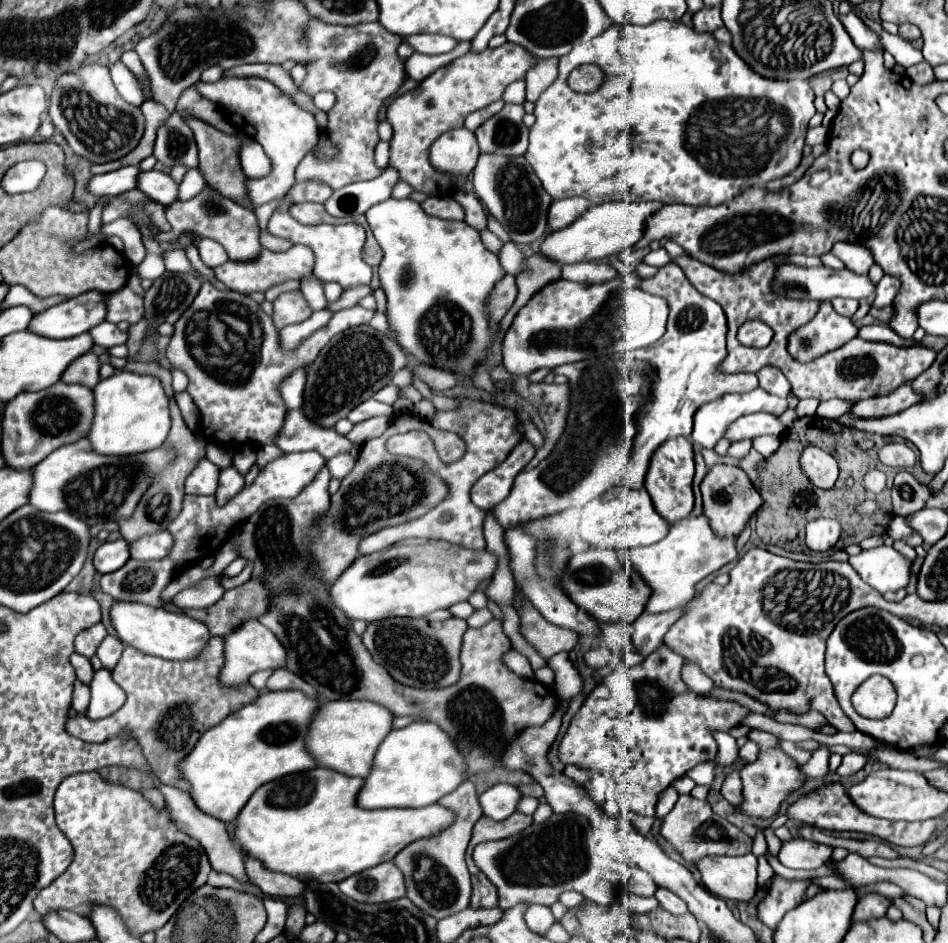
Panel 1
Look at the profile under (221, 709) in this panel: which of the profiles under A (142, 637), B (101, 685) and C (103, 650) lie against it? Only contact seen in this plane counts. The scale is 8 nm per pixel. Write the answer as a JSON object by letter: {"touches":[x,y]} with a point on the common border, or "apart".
{"A":{"touches":[165,658]},"B":{"touches":[114,711]},"C":{"touches":[119,658]}}

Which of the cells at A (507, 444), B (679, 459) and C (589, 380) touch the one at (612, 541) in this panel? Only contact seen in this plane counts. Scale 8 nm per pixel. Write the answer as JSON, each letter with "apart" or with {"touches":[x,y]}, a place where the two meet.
{"A":"apart","B":{"touches":[655,507]},"C":{"touches":[624,486]}}

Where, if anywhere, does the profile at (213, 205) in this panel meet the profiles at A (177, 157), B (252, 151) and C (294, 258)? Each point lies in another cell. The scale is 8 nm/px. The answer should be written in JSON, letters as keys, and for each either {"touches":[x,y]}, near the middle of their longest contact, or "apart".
{"A":"apart","B":"apart","C":{"touches":[246,261]}}

